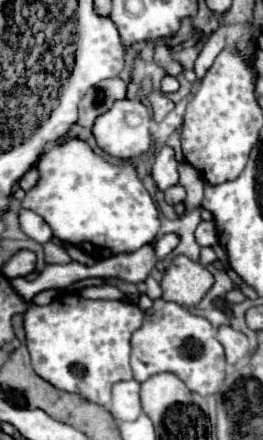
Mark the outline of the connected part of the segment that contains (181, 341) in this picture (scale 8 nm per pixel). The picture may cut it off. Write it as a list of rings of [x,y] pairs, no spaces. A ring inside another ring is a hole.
[[[157,299],[153,301],[153,307],[149,311],[145,311],[145,321],[143,325],[133,333],[131,337],[131,367],[135,373],[135,379],[139,383],[147,381],[149,377],[157,375],[157,373],[175,373],[177,377],[181,377],[181,381],[195,393],[199,395],[209,395],[221,389],[223,381],[225,381],[225,355],[223,355],[223,347],[217,341],[217,329],[211,327],[211,323],[203,317],[193,315],[187,307],[177,305],[177,303],[169,303],[165,299]]]

